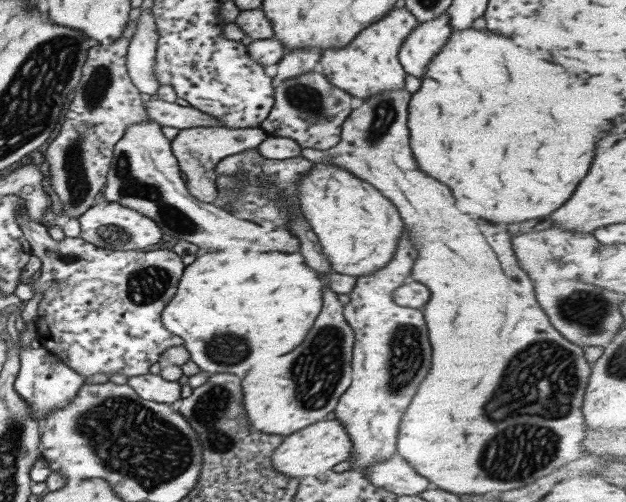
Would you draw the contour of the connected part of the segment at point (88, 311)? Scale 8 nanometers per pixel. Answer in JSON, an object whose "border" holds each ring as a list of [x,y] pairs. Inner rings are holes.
{"border":[[[26,206],[18,211],[16,221],[31,246],[32,254],[42,261],[41,275],[35,280],[35,293],[43,293],[35,317],[37,339],[65,365],[85,378],[97,373],[130,378],[149,372],[149,367],[158,362],[164,351],[184,345],[184,341],[167,331],[162,322],[164,307],[175,295],[183,271],[182,257],[173,250],[113,251],[97,247],[80,236],[64,236],[63,241],[57,241],[50,236],[46,226],[29,217]]]}

